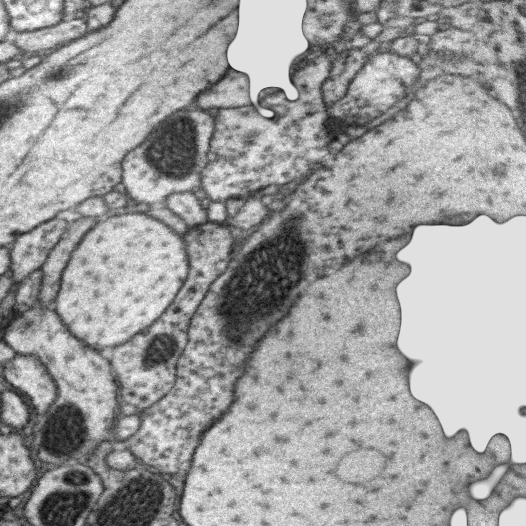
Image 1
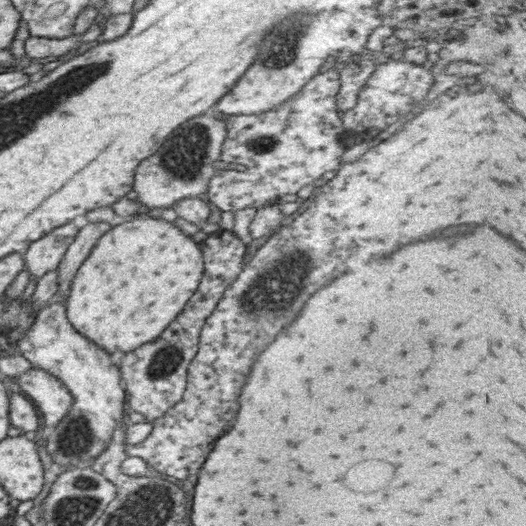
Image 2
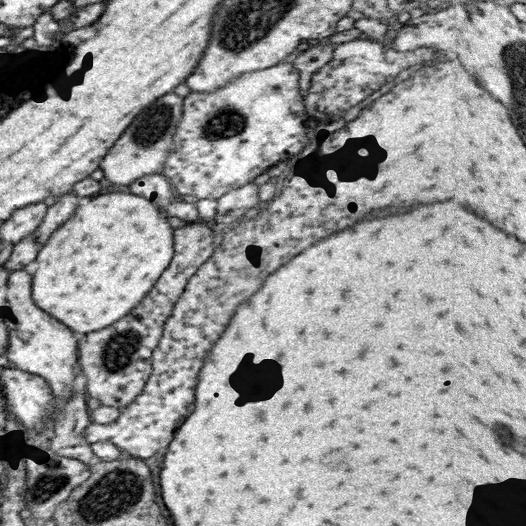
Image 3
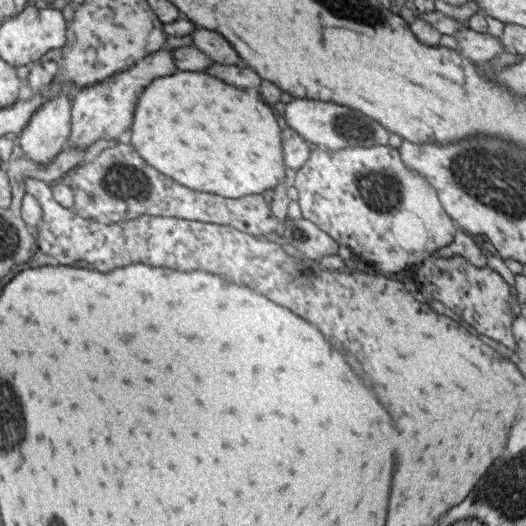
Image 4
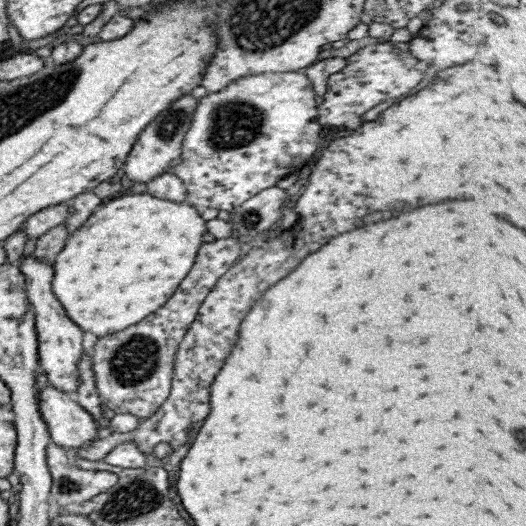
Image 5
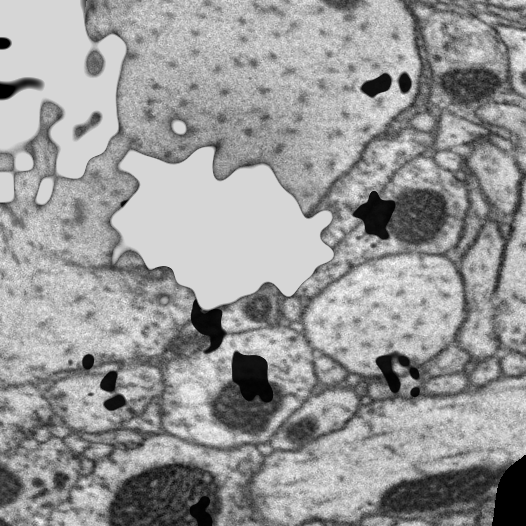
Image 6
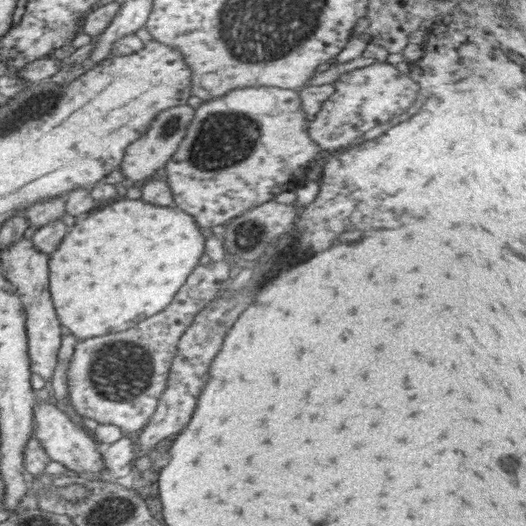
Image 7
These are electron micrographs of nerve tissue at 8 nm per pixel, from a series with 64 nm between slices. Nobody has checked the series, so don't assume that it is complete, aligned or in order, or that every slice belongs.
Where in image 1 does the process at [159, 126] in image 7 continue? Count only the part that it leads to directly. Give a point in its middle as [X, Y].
[170, 160]

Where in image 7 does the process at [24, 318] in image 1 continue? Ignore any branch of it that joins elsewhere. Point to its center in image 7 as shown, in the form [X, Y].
[27, 270]

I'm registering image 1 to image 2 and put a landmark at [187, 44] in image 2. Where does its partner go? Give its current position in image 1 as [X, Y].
[172, 36]

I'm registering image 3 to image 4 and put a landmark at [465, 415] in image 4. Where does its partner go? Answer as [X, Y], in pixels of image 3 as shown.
[460, 128]

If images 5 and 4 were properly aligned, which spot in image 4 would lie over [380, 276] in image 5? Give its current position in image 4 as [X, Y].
[295, 376]

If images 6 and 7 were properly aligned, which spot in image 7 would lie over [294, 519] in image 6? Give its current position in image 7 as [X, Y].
[147, 45]

